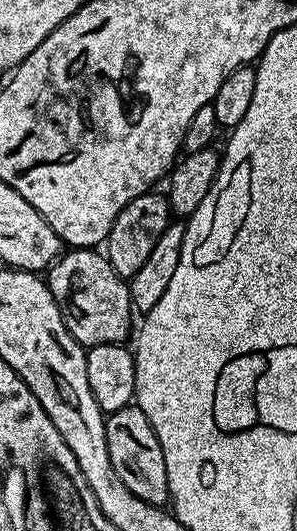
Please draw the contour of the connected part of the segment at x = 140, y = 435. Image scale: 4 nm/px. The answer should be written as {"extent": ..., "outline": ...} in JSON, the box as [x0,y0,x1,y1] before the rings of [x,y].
{"extent":[106,405,170,507],"outline":[[[131,405],[109,412],[106,415],[106,441],[108,457],[112,457],[112,469],[116,469],[120,481],[124,481],[124,485],[128,485],[128,489],[132,489],[132,493],[136,493],[140,501],[148,501],[157,507],[170,503],[164,449],[160,449],[160,441],[156,441],[156,433],[140,408]]]}

